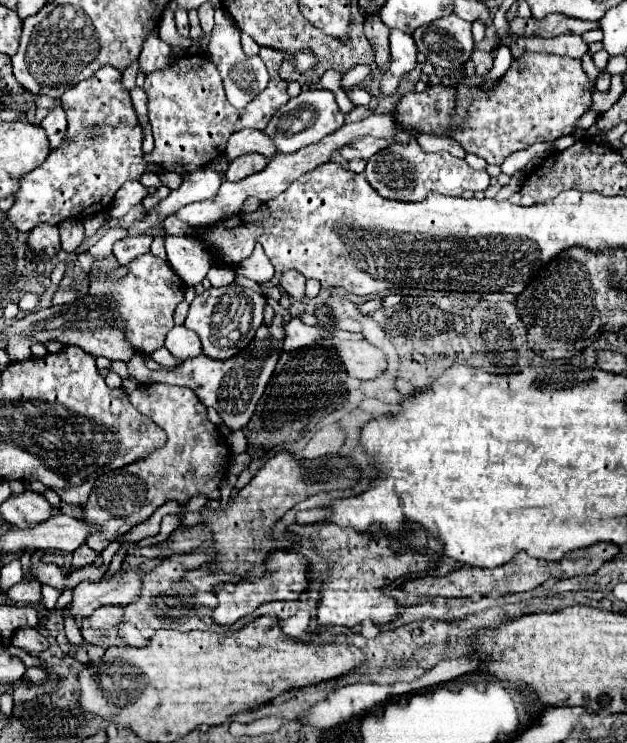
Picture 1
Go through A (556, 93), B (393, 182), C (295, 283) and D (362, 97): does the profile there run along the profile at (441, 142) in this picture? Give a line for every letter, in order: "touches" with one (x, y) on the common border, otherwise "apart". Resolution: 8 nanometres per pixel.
A: touches (460, 144)
B: touches (436, 151)
C: apart
D: apart

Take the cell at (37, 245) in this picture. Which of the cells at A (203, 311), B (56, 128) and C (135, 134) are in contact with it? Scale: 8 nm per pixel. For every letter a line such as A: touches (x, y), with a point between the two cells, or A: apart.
A: apart
B: apart
C: touches (40, 223)

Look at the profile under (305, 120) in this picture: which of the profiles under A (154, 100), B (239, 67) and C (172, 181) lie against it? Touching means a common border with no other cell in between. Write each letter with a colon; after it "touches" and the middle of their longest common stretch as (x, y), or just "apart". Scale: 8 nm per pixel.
A: touches (274, 113)
B: apart
C: apart

